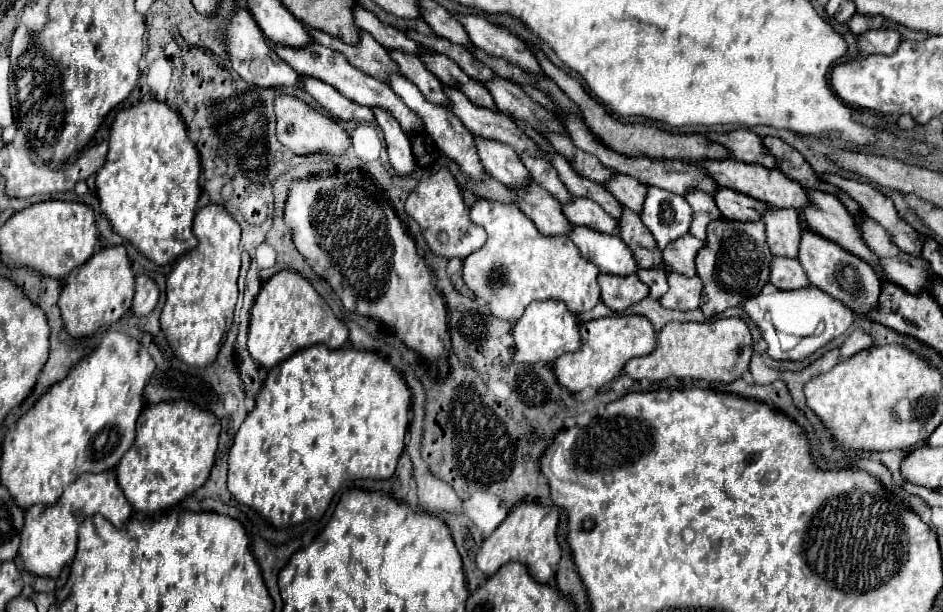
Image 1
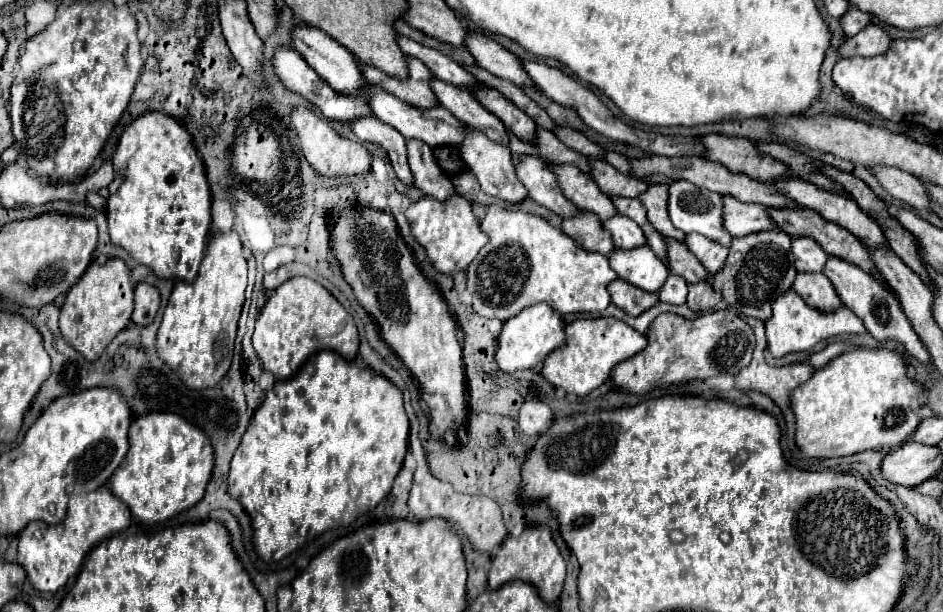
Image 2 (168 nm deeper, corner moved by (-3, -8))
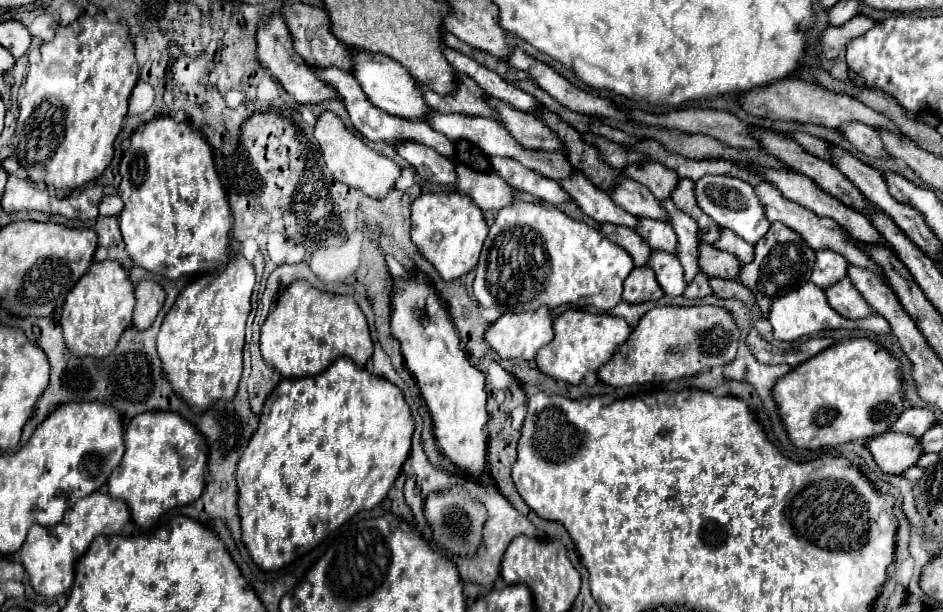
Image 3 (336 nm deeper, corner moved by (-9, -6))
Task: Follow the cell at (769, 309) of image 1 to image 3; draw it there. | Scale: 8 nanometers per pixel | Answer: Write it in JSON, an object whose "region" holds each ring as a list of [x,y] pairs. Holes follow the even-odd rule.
{"region":[[[806,282],[798,290],[792,290],[790,294],[780,296],[780,300],[774,300],[772,306],[770,306],[768,322],[772,324],[774,338],[780,340],[780,342],[794,342],[798,338],[812,336],[812,334],[818,334],[822,330],[836,330],[836,328],[844,328],[844,330],[868,330],[868,332],[874,332],[874,334],[888,334],[890,332],[888,322],[882,316],[878,316],[878,314],[870,314],[870,316],[860,318],[860,320],[842,318],[840,314],[836,314],[828,306],[826,296],[824,296],[824,290],[818,288],[812,282]]]}

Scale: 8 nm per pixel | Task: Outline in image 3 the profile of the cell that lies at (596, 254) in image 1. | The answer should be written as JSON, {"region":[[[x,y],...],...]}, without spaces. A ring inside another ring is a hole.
{"region":[[[652,250],[650,258],[646,262],[646,268],[650,268],[656,274],[656,280],[666,296],[674,298],[684,292],[684,288],[686,288],[684,270],[680,268],[680,262],[676,260],[674,254]]]}

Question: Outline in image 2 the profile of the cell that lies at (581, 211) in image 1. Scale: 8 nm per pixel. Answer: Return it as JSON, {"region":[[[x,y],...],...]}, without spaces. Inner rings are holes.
{"region":[[[622,214],[604,220],[604,226],[606,226],[606,230],[610,230],[614,244],[622,250],[630,250],[630,248],[638,248],[638,246],[646,244],[642,228],[634,220],[630,220]]]}

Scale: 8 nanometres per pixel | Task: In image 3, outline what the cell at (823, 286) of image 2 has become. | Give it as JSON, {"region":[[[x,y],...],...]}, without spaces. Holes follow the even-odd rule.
{"region":[[[842,278],[836,284],[824,288],[824,294],[828,298],[830,308],[834,308],[844,318],[864,318],[872,314],[866,300],[860,296],[860,292],[856,292],[848,278]]]}

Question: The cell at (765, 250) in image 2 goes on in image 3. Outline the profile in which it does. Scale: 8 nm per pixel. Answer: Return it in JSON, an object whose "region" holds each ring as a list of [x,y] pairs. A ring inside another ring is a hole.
{"region":[[[776,222],[756,242],[754,260],[750,264],[744,264],[744,268],[740,268],[738,280],[756,296],[756,304],[760,306],[760,312],[768,316],[774,298],[780,298],[810,280],[812,266],[814,266],[814,250],[800,236],[796,236],[796,232]]]}

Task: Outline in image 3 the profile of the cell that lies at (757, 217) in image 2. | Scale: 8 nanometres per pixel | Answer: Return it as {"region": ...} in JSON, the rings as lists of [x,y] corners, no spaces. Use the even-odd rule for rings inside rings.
{"region":[[[760,182],[760,184],[754,186],[754,192],[756,192],[756,196],[758,196],[758,200],[760,200],[762,208],[764,208],[764,216],[766,216],[766,220],[768,220],[770,224],[778,220],[778,222],[782,222],[784,226],[788,226],[790,230],[798,232],[812,250],[830,248],[830,250],[842,254],[850,264],[862,266],[862,268],[870,268],[870,270],[874,270],[876,274],[880,274],[880,268],[876,268],[876,264],[872,264],[872,260],[868,260],[868,256],[864,256],[864,252],[860,252],[860,248],[858,248],[852,240],[846,240],[846,230],[840,228],[834,220],[818,218],[814,212],[808,212],[808,210],[804,210],[804,208],[798,208],[798,204],[792,204],[790,200],[782,200],[780,192],[776,192],[770,184]]]}

